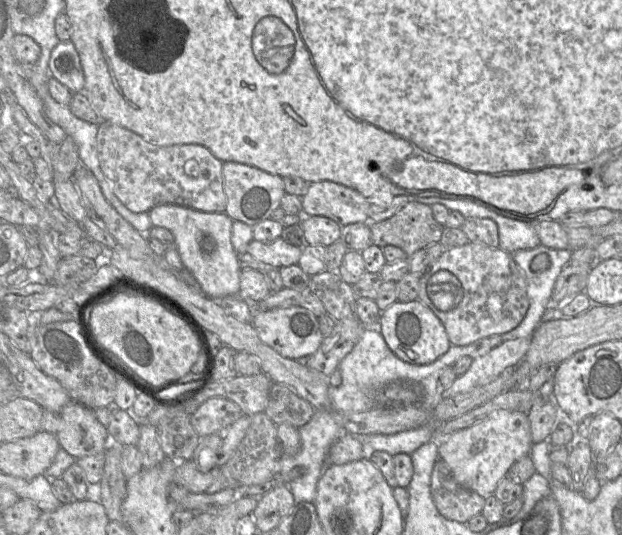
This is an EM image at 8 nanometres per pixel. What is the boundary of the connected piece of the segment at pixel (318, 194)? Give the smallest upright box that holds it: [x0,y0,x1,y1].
[301,180,369,227]

